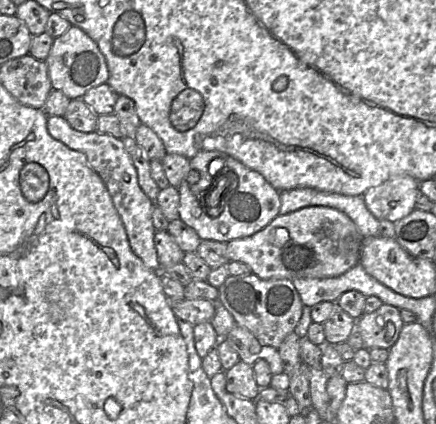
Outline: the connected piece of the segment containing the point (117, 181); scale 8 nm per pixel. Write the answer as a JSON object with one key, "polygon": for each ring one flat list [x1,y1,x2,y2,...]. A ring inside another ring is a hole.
{"polygon":[[48,116,47,129,54,139,62,142,70,149,85,154,89,165,100,176,111,196,113,205,125,227,132,251,142,260,147,268,160,272,154,244,156,229,152,221,154,201,141,189,138,183,136,168,125,149,123,140,110,134,101,134,97,130,93,132,75,130,63,116]]}

